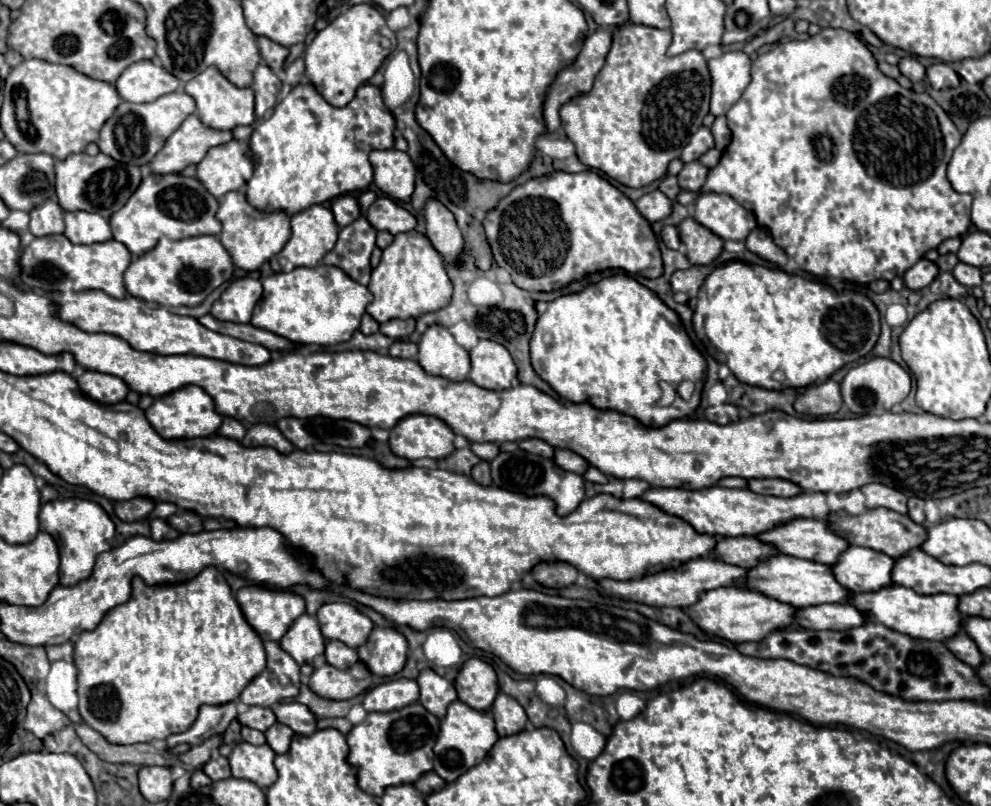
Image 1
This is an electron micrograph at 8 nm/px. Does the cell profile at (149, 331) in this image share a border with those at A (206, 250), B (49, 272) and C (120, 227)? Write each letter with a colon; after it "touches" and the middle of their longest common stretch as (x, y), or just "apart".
A: touches (146, 301)
B: touches (89, 290)
C: apart

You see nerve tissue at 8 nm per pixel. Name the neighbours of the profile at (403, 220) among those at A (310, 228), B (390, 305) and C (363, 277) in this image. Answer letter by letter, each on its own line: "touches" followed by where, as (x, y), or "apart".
A: apart
B: touches (404, 231)
C: touches (370, 224)

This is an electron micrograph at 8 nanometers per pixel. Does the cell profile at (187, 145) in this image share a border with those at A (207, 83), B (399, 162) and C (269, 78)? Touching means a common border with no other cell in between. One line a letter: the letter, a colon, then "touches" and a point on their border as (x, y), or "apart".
A: touches (210, 126)
B: apart
C: apart

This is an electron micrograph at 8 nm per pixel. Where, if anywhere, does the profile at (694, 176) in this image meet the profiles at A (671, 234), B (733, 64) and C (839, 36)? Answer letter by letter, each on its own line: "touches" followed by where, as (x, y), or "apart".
A: apart
B: apart
C: touches (705, 180)

